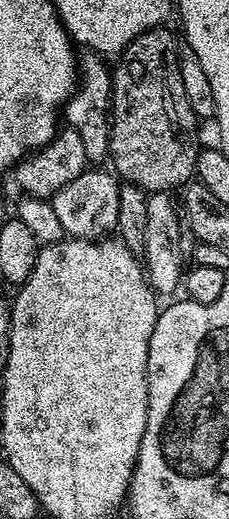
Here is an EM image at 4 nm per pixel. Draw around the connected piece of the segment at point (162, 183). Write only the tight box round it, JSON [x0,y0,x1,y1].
[109,25,200,193]

